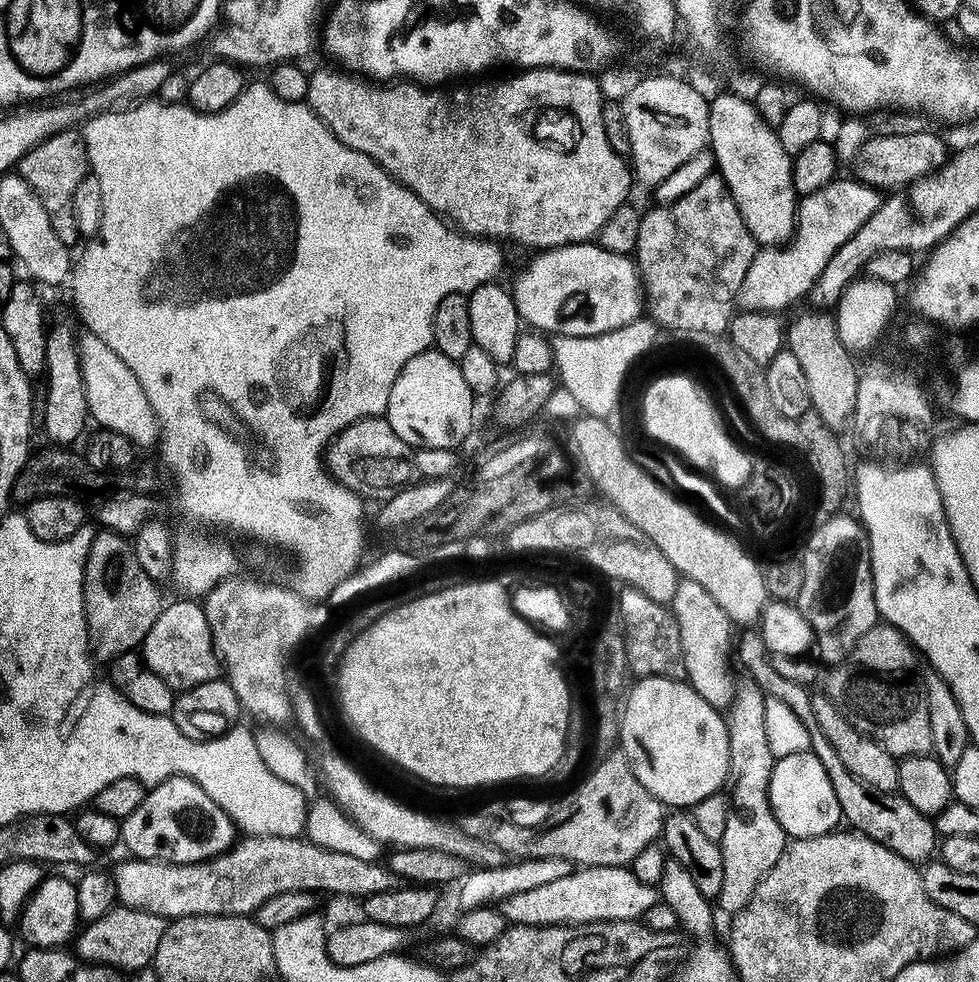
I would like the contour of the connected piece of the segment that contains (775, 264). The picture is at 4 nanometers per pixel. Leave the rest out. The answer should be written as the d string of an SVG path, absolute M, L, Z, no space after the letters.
M855 178L834 179L822 186L822 190L814 190L814 194L803 197L798 204L792 239L783 246L757 247L754 262L750 262L750 270L746 270L746 278L738 281L737 305L745 312L780 314L795 300L803 301L822 270L826 270L826 262L834 258L834 250L838 250L838 246L842 246L874 210L878 210L881 199L877 189L861 184Z

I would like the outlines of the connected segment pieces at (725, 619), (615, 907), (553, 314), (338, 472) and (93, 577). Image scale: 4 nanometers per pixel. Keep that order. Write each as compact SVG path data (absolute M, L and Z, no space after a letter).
M683 578L678 582L678 590L674 592L670 607L678 622L678 630L682 634L684 661L688 666L687 683L692 685L692 689L699 696L706 698L710 706L721 710L731 708L738 687L738 679L736 680L735 674L732 673L734 625L731 618L709 591L698 586L698 582Z
M580 866L566 878L534 886L534 890L522 890L499 901L498 908L509 925L554 926L555 924L593 924L594 922L639 921L658 903L657 885L647 884L637 878L631 867Z
M585 242L583 244L567 244L561 248L546 248L535 253L536 256L516 276L516 281L510 284L510 291L521 321L533 329L544 334L555 334L557 336L592 336L606 334L608 331L618 330L627 324L633 323L642 316L642 285L640 274L636 270L635 263L629 257L622 254L614 254L610 250L600 247L596 242Z
M364 416L358 422L346 426L332 439L326 449L328 475L361 498L387 497L405 487L413 479L413 449L408 447L388 425L384 416Z
M107 530L97 531L93 535L90 554L84 567L84 613L88 623L88 638L97 661L115 662L120 656L135 652L143 645L146 634L150 634L150 628L154 622L158 622L158 614L166 603L165 597L160 597L160 588L161 585L142 570L129 537Z

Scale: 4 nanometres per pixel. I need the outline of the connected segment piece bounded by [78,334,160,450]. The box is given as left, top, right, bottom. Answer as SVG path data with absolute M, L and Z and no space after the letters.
M81 335L78 347L89 417L95 423L97 420L100 428L109 428L111 432L130 438L137 449L144 450L151 444L153 447L160 439L160 419L154 414L146 398L146 390L142 390L142 382L138 382L134 370L130 370L130 366L126 366L126 362L122 362L122 358L118 358L102 338Z

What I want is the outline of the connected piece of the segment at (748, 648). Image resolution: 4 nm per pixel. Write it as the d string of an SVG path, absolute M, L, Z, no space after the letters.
M744 630L739 633L738 660L739 663L741 660L746 664L752 674L751 679L759 684L769 697L781 699L801 720L809 735L810 751L822 762L823 769L829 775L830 785L834 788L834 795L838 798L838 806L841 808L841 817L845 821L849 820L852 823L849 825L860 835L869 836L874 842L886 846L890 852L906 858L912 864L920 866L931 861L938 852L938 833L933 817L910 806L910 802L906 802L906 798L900 795L899 791L879 792L866 786L858 778L854 778L850 770L846 770L846 765L840 761L834 746L830 746L826 734L822 734L818 721L814 719L813 693L805 685L783 676L759 631Z

